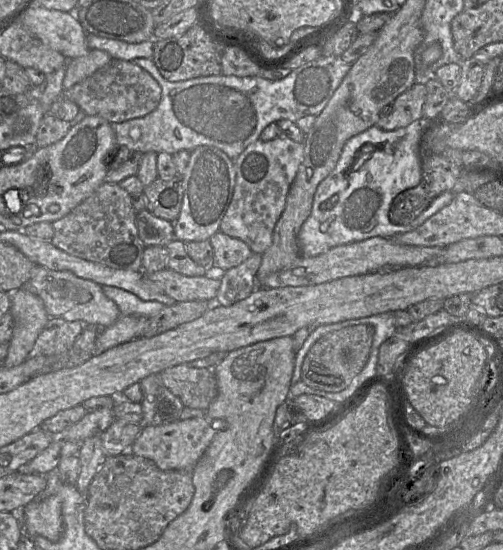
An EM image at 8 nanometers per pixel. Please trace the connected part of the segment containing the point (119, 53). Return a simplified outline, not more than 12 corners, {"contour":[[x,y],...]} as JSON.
{"contour":[[87,33],[113,59],[153,58],[155,41],[127,43]]}

